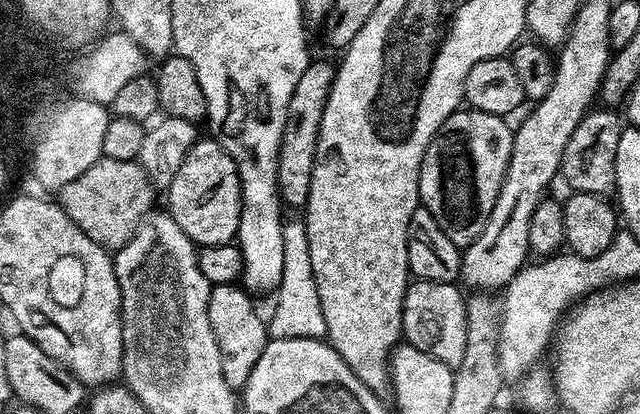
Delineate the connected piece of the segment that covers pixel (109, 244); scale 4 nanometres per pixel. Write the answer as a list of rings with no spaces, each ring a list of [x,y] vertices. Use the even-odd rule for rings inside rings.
[[[101,157],[79,179],[71,179],[67,187],[59,191],[59,204],[67,215],[95,243],[116,251],[122,249],[137,234],[149,214],[154,212],[155,190],[151,179],[137,161],[124,161]]]

